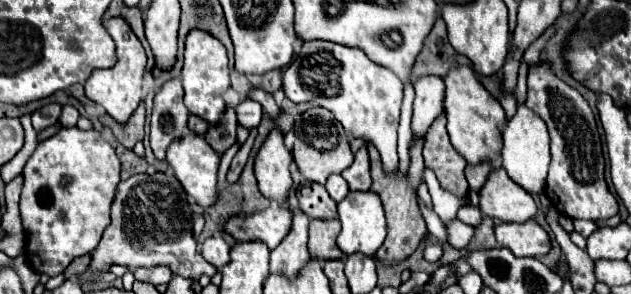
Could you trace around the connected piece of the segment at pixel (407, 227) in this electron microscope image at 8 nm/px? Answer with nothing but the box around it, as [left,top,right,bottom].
[369,144,427,266]

